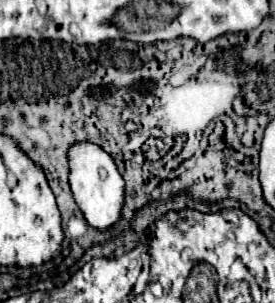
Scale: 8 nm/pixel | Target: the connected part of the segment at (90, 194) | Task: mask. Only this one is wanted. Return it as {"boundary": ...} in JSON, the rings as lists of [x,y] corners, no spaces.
{"boundary":[[[75,143],[69,149],[69,165],[71,165],[71,191],[75,195],[75,201],[85,215],[87,223],[97,229],[105,231],[105,213],[121,213],[125,205],[125,181],[121,173],[117,171],[113,159],[93,143]]]}

